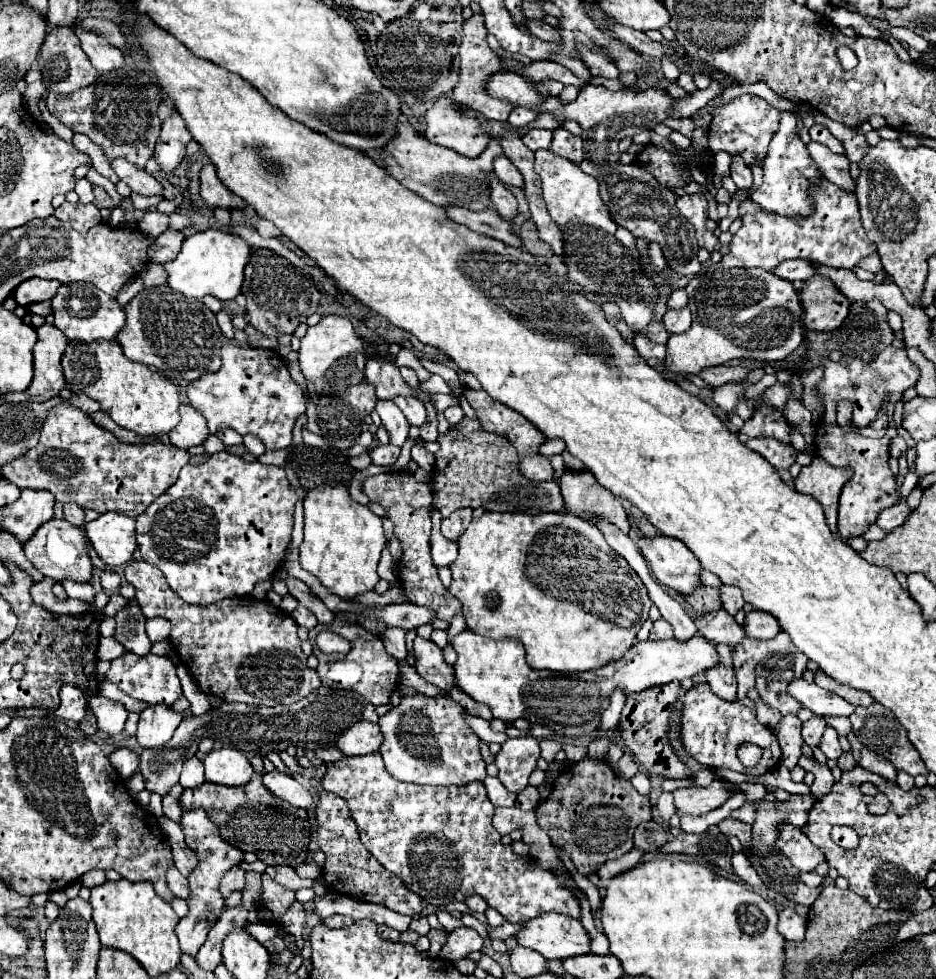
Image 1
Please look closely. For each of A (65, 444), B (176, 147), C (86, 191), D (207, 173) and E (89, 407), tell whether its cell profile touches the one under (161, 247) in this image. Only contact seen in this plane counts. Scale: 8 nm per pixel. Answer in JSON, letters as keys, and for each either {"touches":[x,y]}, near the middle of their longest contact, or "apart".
{"A":"apart","B":"apart","C":"apart","D":"apart","E":"apart"}

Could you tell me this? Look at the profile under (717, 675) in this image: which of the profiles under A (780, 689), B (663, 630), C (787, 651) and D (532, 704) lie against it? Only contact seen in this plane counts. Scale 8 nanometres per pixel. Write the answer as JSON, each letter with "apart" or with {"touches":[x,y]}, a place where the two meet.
{"A":"apart","B":"apart","C":{"touches":[734,674]},"D":{"touches":[717,660]}}

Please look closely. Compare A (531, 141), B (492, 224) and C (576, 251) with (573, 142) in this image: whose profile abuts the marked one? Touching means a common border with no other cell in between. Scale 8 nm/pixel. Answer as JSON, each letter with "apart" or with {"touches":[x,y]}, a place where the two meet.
{"A":{"touches":[551,139]},"B":"apart","C":{"touches":[563,156]}}

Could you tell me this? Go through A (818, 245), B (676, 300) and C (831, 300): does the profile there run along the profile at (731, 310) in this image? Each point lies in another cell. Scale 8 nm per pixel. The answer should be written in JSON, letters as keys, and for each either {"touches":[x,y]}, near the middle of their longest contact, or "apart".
{"A":{"touches":[745,268]},"B":{"touches":[687,296]},"C":{"touches":[802,310]}}

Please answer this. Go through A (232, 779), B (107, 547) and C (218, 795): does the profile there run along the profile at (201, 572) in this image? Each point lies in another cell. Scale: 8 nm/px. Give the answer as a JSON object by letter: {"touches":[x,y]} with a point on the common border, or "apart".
{"A":"apart","B":{"touches":[135,532]},"C":"apart"}

